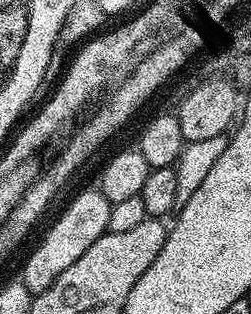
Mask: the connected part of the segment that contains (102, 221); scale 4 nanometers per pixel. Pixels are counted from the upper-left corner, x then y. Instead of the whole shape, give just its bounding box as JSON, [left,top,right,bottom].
[22,188,112,295]

